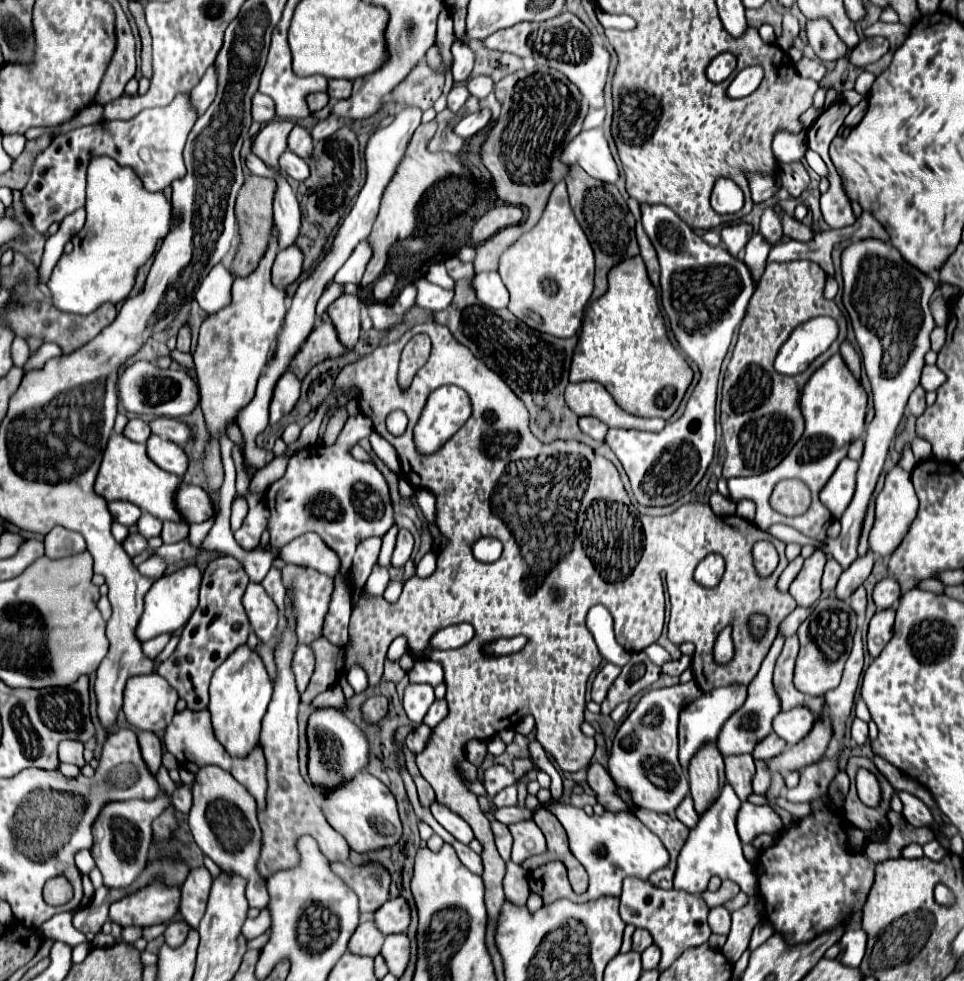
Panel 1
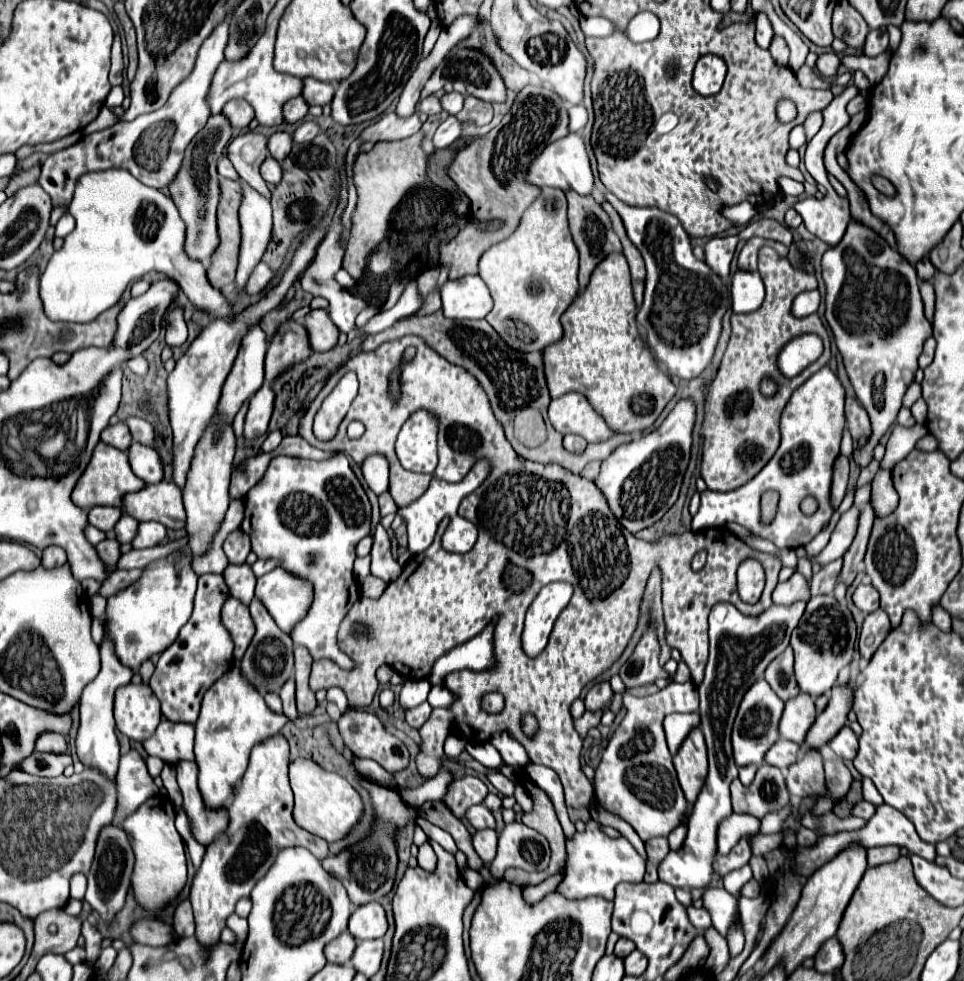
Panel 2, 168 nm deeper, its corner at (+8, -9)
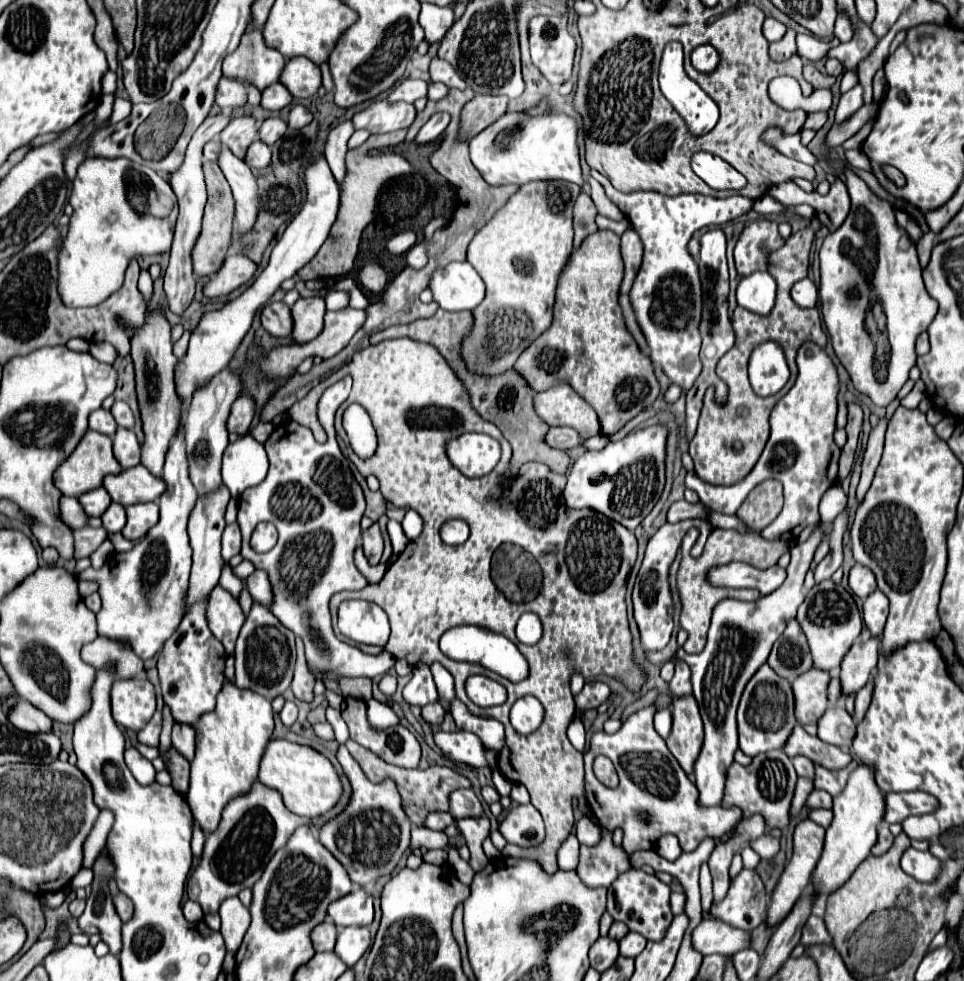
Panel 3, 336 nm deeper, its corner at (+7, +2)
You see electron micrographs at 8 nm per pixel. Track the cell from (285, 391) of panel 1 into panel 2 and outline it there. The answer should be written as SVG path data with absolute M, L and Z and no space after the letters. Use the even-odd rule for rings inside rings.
M265 383L249 401L249 411L245 415L245 439L257 439L267 433L267 425L273 413L275 393L269 383Z

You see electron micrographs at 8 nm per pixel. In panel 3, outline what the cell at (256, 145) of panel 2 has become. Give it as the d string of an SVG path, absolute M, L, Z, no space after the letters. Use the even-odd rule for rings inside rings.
M252 116L234 118L234 120L226 126L226 130L222 130L220 138L222 138L222 144L224 144L226 148L230 148L240 160L244 160L248 146L258 138L256 120L254 120Z

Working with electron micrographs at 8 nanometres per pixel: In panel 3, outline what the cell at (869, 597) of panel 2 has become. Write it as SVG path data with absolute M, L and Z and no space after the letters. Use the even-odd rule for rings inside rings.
M856 564L852 570L850 570L850 588L852 592L858 596L858 598L868 598L874 590L876 590L876 578L872 574L870 568L862 566L862 564Z

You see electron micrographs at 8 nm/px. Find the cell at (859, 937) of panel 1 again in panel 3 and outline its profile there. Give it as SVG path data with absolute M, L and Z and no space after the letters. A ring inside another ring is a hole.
M810 916L808 922L802 928L802 940L804 946L818 946L818 944L832 944L832 936L826 930L826 924L818 916Z

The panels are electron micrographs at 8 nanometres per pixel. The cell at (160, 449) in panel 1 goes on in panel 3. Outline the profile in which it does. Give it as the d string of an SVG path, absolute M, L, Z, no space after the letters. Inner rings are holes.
M116 430L114 454L124 468L134 468L140 464L140 442L132 430Z

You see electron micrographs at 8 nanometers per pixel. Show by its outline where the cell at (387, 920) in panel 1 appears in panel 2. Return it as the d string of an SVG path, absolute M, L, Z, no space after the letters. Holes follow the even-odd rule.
M369 903L369 905L357 907L353 911L353 915L349 917L347 931L359 941L383 937L387 931L387 919L385 919L383 907L379 903Z

